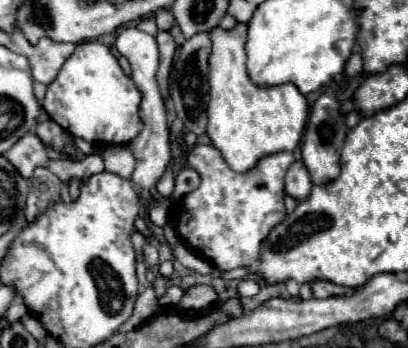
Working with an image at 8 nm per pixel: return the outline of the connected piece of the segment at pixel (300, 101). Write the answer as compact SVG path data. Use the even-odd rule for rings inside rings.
M237 24L237 28L233 28L231 32L219 30L215 28L211 32L211 40L213 40L213 52L209 58L209 96L211 102L207 106L207 116L209 116L209 124L207 124L207 136L211 138L211 144L221 152L223 160L227 162L227 166L233 172L245 174L251 168L255 168L255 164L271 154L277 152L293 152L303 136L305 124L307 124L307 116L309 116L309 106L305 96L297 90L297 86L293 84L281 84L281 86L273 86L273 88L257 88L251 84L247 70L245 70L245 30L247 24Z

